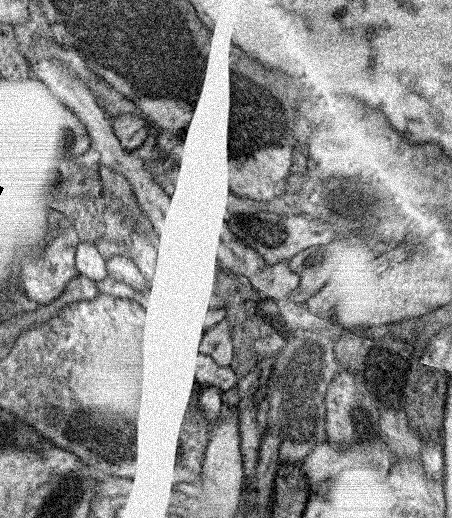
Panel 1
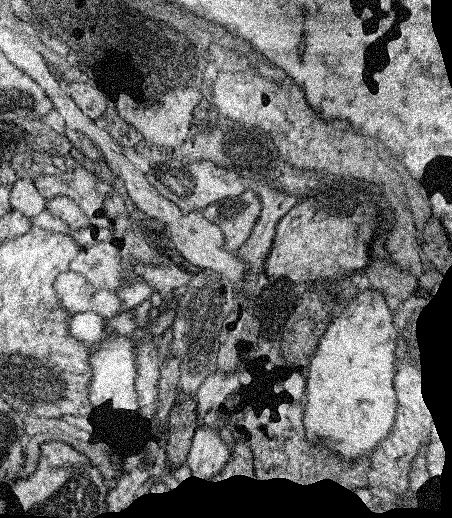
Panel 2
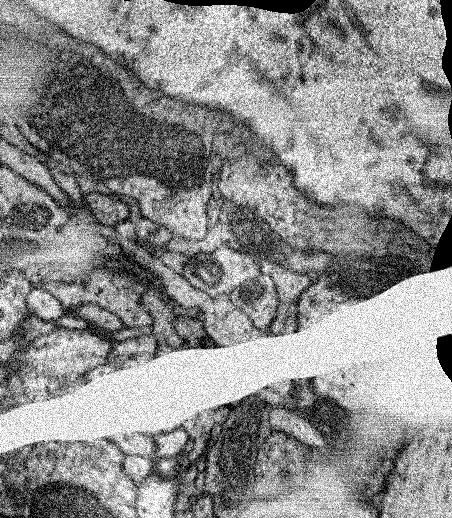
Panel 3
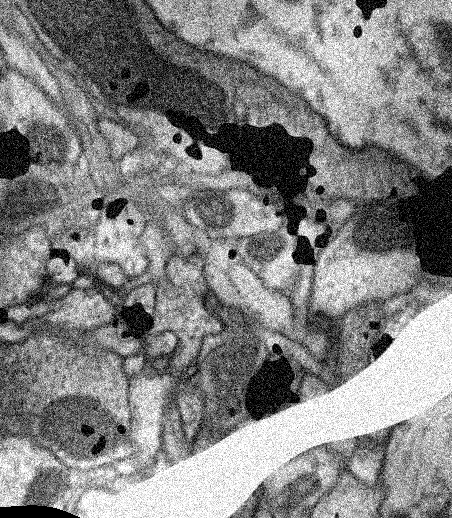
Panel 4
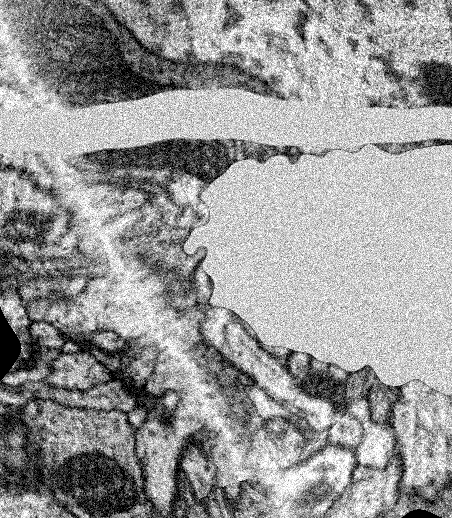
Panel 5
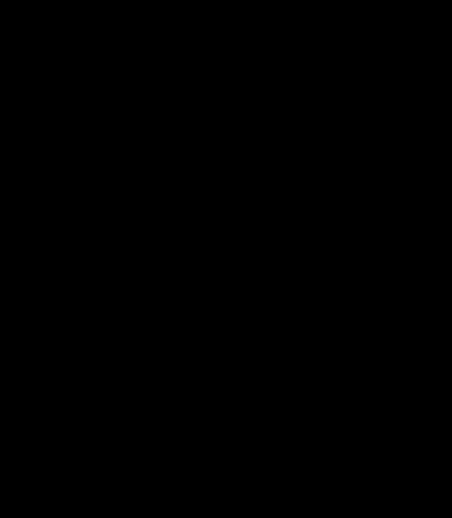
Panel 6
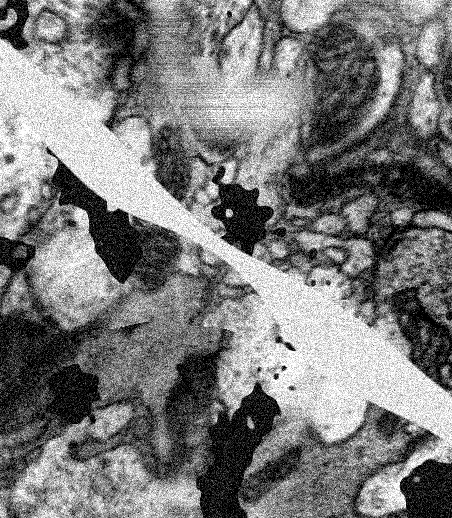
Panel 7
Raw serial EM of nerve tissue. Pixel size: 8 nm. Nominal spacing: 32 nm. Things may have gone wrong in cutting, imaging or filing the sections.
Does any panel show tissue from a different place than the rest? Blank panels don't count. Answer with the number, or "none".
7

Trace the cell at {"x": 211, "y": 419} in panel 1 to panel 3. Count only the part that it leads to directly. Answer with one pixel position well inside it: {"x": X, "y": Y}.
{"x": 137, "y": 467}

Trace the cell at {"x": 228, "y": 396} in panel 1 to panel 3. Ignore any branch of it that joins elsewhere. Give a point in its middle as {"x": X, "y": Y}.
{"x": 167, "y": 468}

